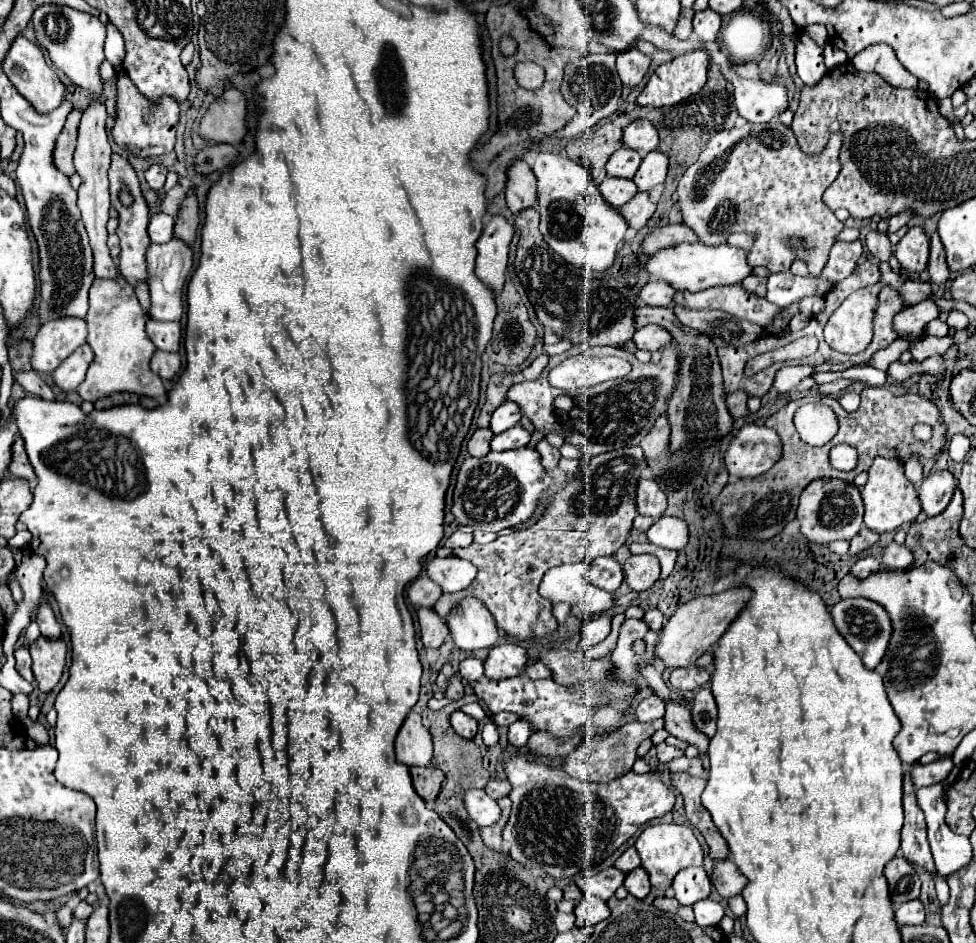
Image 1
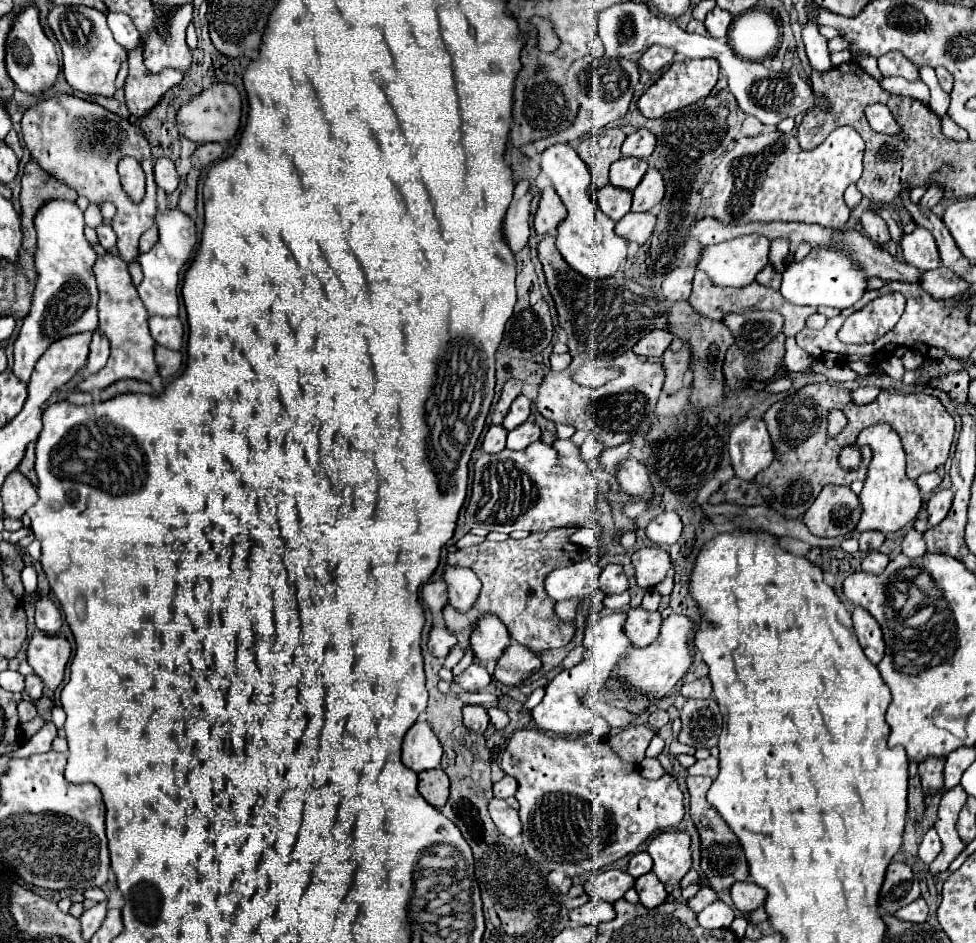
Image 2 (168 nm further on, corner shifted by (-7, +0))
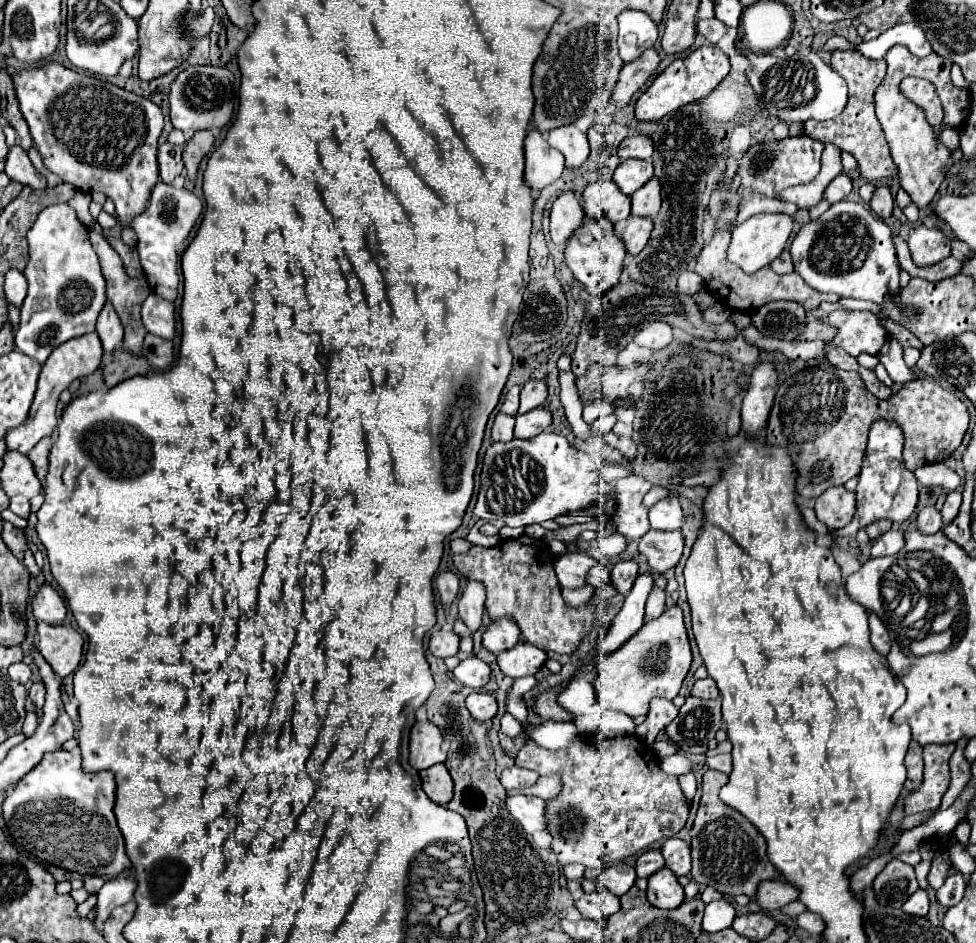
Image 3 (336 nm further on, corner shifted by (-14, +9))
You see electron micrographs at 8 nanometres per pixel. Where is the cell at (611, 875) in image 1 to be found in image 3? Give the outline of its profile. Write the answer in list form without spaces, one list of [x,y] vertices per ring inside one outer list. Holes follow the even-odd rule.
[[[620,862],[616,866],[610,866],[610,868],[602,870],[600,876],[596,878],[596,884],[604,884],[604,888],[608,888],[612,894],[622,896],[632,888],[634,880],[636,880],[634,866]]]

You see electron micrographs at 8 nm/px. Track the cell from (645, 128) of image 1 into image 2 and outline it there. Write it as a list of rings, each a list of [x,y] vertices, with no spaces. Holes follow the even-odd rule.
[[[635,131],[629,135],[623,145],[621,145],[621,155],[623,157],[637,157],[637,159],[647,159],[651,151],[655,149],[655,137],[649,131]]]

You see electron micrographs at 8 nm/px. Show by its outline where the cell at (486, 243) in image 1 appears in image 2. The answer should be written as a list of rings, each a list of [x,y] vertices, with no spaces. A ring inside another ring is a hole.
[[[521,179],[515,185],[513,201],[509,205],[509,211],[507,211],[505,223],[503,223],[505,239],[515,253],[519,253],[529,239],[529,217],[531,217],[529,205],[531,205],[531,201],[533,201],[533,193],[529,189],[529,181]]]

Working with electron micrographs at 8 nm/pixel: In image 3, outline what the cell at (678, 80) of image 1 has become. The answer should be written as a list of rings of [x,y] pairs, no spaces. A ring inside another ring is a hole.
[[[702,46],[694,52],[690,52],[686,58],[678,58],[674,60],[662,74],[658,74],[658,78],[652,82],[652,86],[638,98],[636,102],[636,118],[648,122],[648,120],[658,120],[664,114],[700,100],[704,96],[708,96],[730,72],[730,60],[728,56],[718,48],[718,46]]]

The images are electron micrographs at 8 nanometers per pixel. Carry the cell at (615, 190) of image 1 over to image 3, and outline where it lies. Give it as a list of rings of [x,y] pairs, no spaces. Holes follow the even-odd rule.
[[[610,180],[610,182],[594,182],[586,186],[584,190],[584,212],[590,218],[608,216],[612,222],[624,220],[630,216],[632,198],[624,196],[622,190]]]

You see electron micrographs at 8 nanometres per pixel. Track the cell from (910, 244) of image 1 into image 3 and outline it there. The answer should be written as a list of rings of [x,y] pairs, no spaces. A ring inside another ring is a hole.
[[[918,224],[910,230],[908,248],[914,264],[930,266],[950,256],[950,238],[936,226]]]

